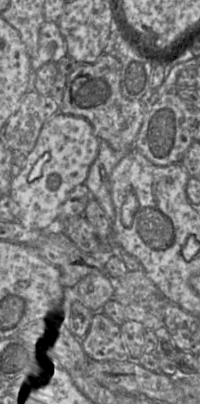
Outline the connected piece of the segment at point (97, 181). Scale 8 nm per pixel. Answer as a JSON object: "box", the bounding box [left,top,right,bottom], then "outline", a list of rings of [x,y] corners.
{"box":[84,141,132,224],"outline":[[[101,141],[98,156],[90,166],[84,182],[90,190],[91,200],[101,204],[111,224],[114,217],[114,207],[110,193],[110,176],[115,166],[131,150],[132,148],[114,151],[106,142]]]}

